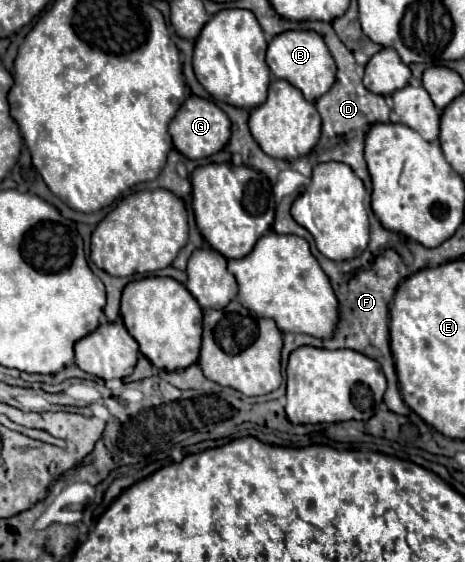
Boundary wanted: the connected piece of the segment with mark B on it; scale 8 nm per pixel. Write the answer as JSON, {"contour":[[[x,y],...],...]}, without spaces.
{"contour":[[[288,30],[274,36],[266,50],[266,64],[276,78],[288,80],[294,88],[298,88],[308,102],[316,102],[324,92],[330,90],[336,78],[336,64],[324,40],[314,30]]]}

